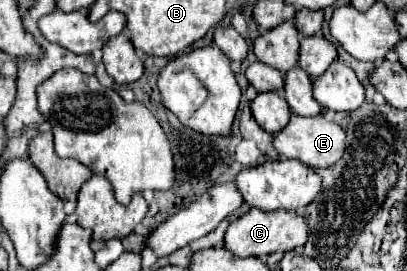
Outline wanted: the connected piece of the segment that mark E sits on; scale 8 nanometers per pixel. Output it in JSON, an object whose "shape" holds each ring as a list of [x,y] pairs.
{"shape":[[[292,115],[290,123],[274,135],[274,147],[282,157],[288,159],[298,159],[304,165],[318,169],[318,167],[330,167],[336,161],[342,159],[344,151],[346,151],[346,133],[344,129],[334,123],[328,121],[326,117],[300,117],[300,115]]]}

